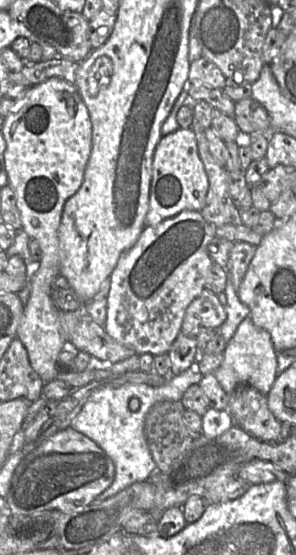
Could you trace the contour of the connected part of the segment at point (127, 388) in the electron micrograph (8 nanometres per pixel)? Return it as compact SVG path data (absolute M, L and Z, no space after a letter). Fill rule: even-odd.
M198 363L183 373L173 375L165 385L152 387L144 383L128 383L118 388L101 385L87 399L70 428L87 436L98 445L113 461L115 476L112 484L92 504L99 504L129 487L133 483L148 480L156 471L157 465L152 457L144 434L145 417L157 402L181 401L182 396L192 385L199 384L204 375L199 372Z

